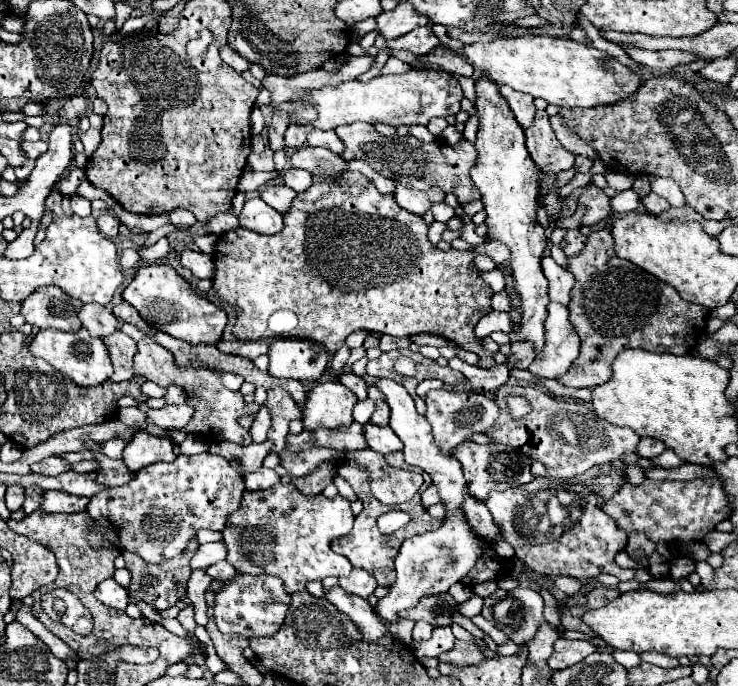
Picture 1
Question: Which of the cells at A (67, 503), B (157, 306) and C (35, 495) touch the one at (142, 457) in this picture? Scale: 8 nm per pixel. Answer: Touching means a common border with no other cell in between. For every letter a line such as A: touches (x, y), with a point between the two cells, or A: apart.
A: apart
B: apart
C: apart

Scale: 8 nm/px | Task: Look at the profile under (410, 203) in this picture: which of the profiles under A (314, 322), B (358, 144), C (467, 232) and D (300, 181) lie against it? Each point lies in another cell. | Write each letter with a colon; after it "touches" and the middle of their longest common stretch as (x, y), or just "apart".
A: touches (405, 209)
B: touches (421, 189)
C: apart
D: apart

